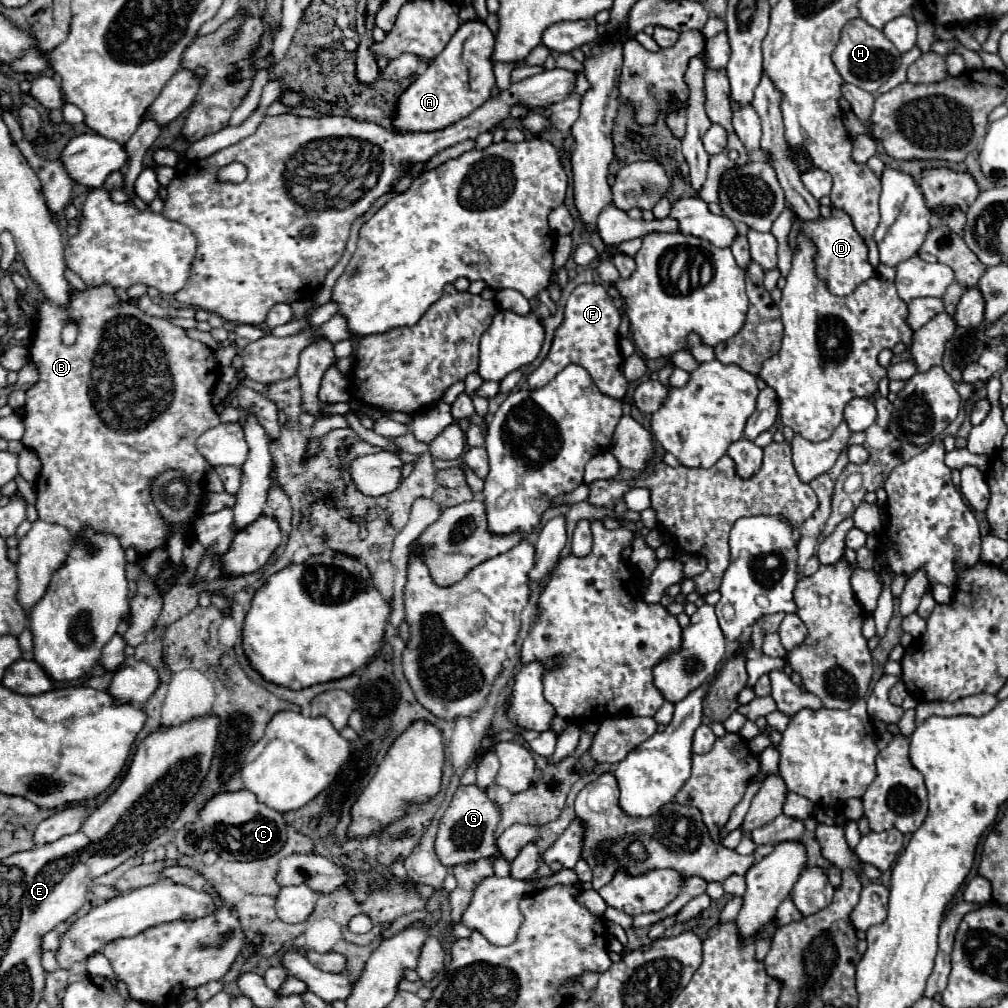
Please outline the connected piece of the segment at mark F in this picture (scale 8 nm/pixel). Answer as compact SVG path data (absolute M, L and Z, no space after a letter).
M583 283L575 287L565 305L565 321L555 331L555 339L553 339L547 359L527 379L529 389L545 387L561 369L575 363L587 369L595 385L605 395L623 399L627 393L627 379L623 375L623 357L619 351L619 325L621 325L619 309L613 305L603 285Z

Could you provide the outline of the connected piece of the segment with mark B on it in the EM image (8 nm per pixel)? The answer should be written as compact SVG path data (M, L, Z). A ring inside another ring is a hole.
M103 283L103 285L97 285L97 287L87 287L85 291L73 289L71 297L69 297L69 303L65 307L55 305L49 299L35 301L35 307L37 307L37 321L35 321L35 333L31 337L29 353L31 353L31 361L39 369L39 381L27 391L27 401L25 401L25 407L23 407L25 435L23 435L21 441L23 441L23 445L27 449L33 449L37 453L37 457L41 459L41 465L43 465L41 467L41 477L45 481L35 483L35 487L37 487L37 503L35 503L35 507L39 511L39 519L43 519L47 523L59 523L59 525L67 527L73 537L79 535L81 527L91 527L91 529L95 529L99 533L113 533L113 535L119 537L119 541L121 541L121 545L125 549L135 547L137 555L143 557L149 551L165 545L167 537L169 537L169 527L167 527L167 523L163 521L163 517L159 515L159 511L153 505L151 479L161 475L167 469L181 469L181 471L185 471L189 481L203 483L203 477L205 477L205 473L209 469L209 463L195 449L195 439L203 431L207 431L207 429L211 429L211 427L215 427L219 423L219 415L215 413L213 401L211 401L211 391L213 391L213 387L217 383L217 377L219 377L219 373L217 373L219 363L217 363L213 351L207 345L203 345L201 341L191 339L185 329L173 325L169 319L145 315L139 307L129 305L127 301L121 301L117 297L115 289L109 283ZM71 321L77 323L79 335L77 335L77 341L73 345L63 345L61 329Z

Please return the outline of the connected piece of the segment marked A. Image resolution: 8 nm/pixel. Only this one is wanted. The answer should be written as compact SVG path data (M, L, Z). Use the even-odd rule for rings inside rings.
M475 19L461 23L461 27L451 37L447 47L427 65L423 73L419 73L413 79L413 83L397 99L397 107L391 117L393 131L397 133L441 131L465 119L475 109L479 109L491 97L491 91L495 87L491 61L493 43L495 37L483 21Z

